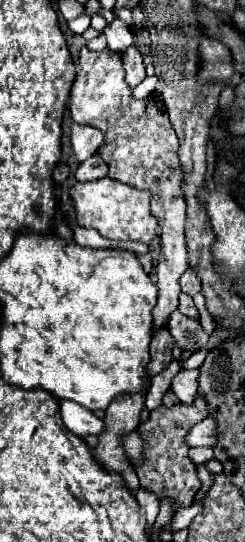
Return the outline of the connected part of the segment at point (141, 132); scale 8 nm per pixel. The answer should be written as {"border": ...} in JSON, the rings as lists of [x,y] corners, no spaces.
{"border":[[[82,48],[76,80],[70,92],[68,104],[70,116],[78,124],[88,124],[98,128],[104,134],[104,144],[98,154],[108,164],[108,176],[120,182],[128,182],[140,190],[150,190],[152,214],[160,224],[160,258],[156,266],[156,286],[158,286],[158,304],[152,310],[154,330],[168,322],[168,316],[178,308],[180,294],[180,276],[188,268],[186,242],[184,242],[184,224],[186,224],[186,198],[182,192],[184,170],[180,170],[178,148],[180,140],[168,122],[168,114],[162,106],[160,94],[154,92],[148,98],[136,100],[132,88],[124,80],[124,62],[118,52],[108,48],[94,52]]]}

